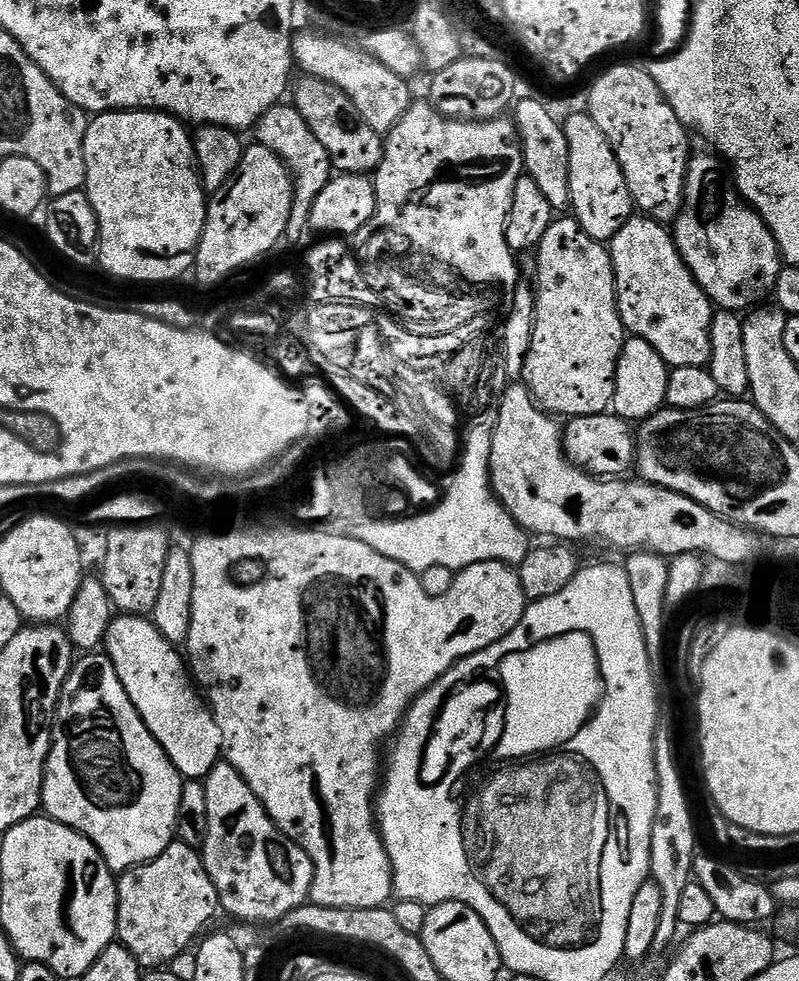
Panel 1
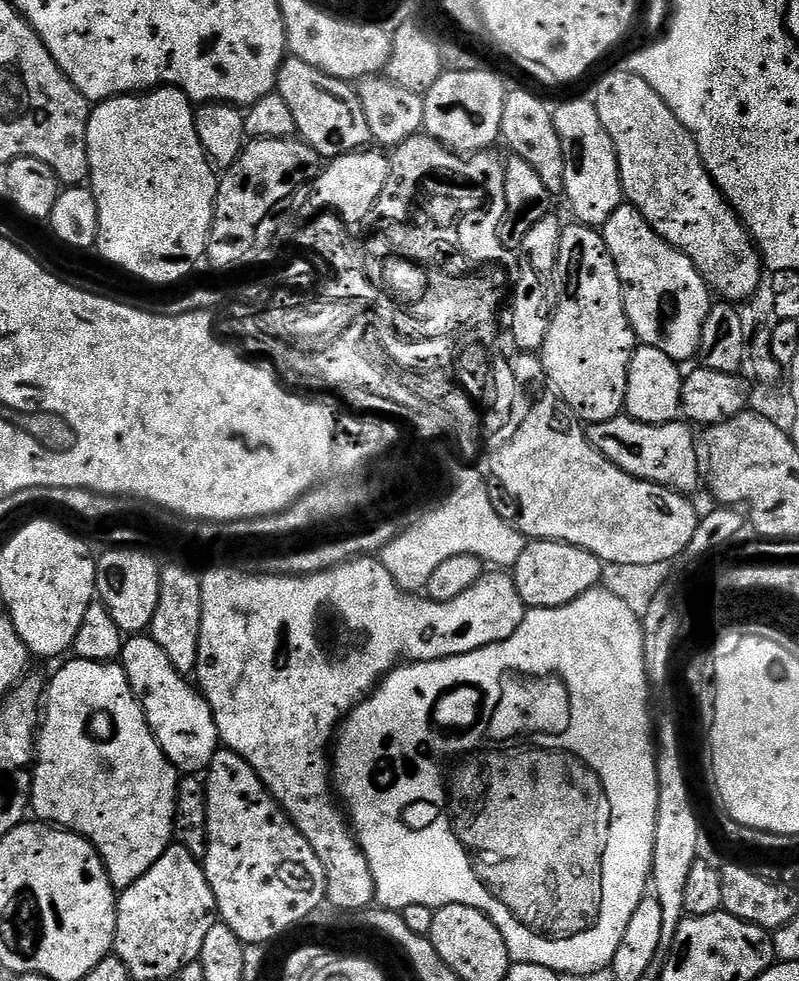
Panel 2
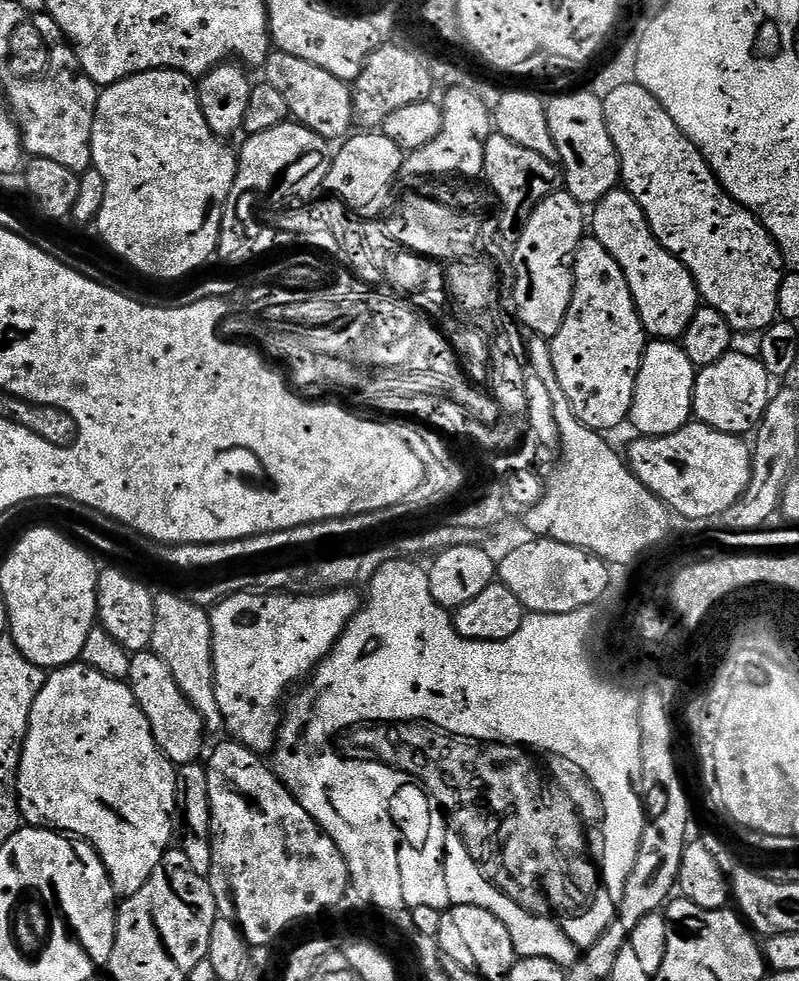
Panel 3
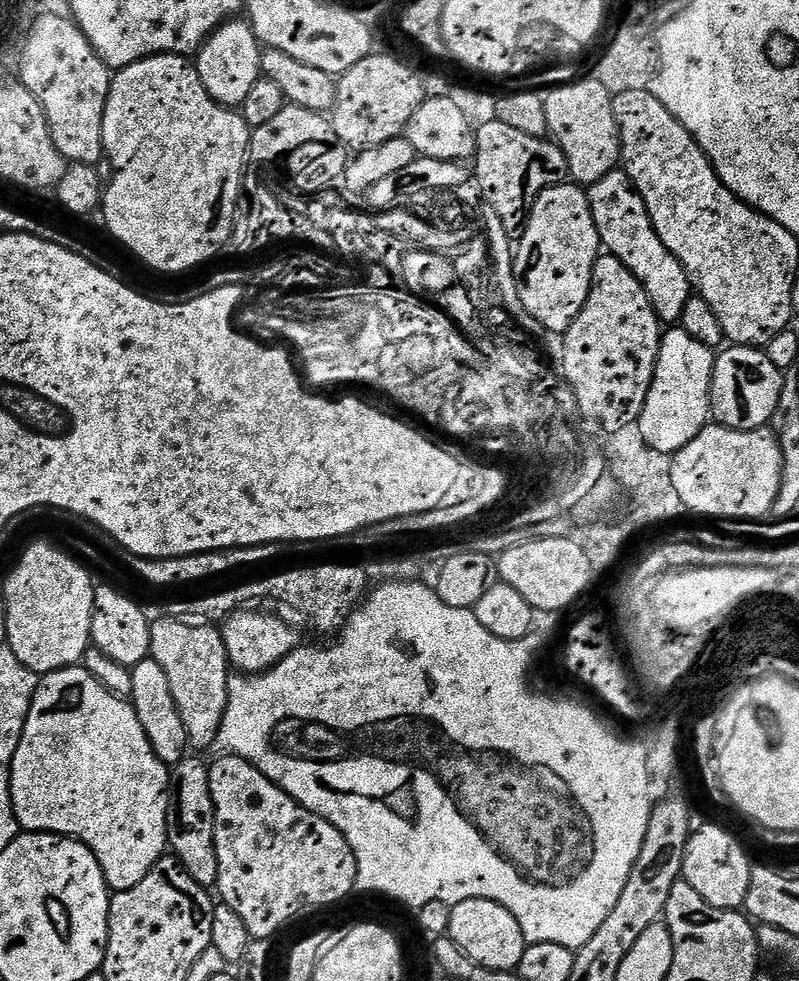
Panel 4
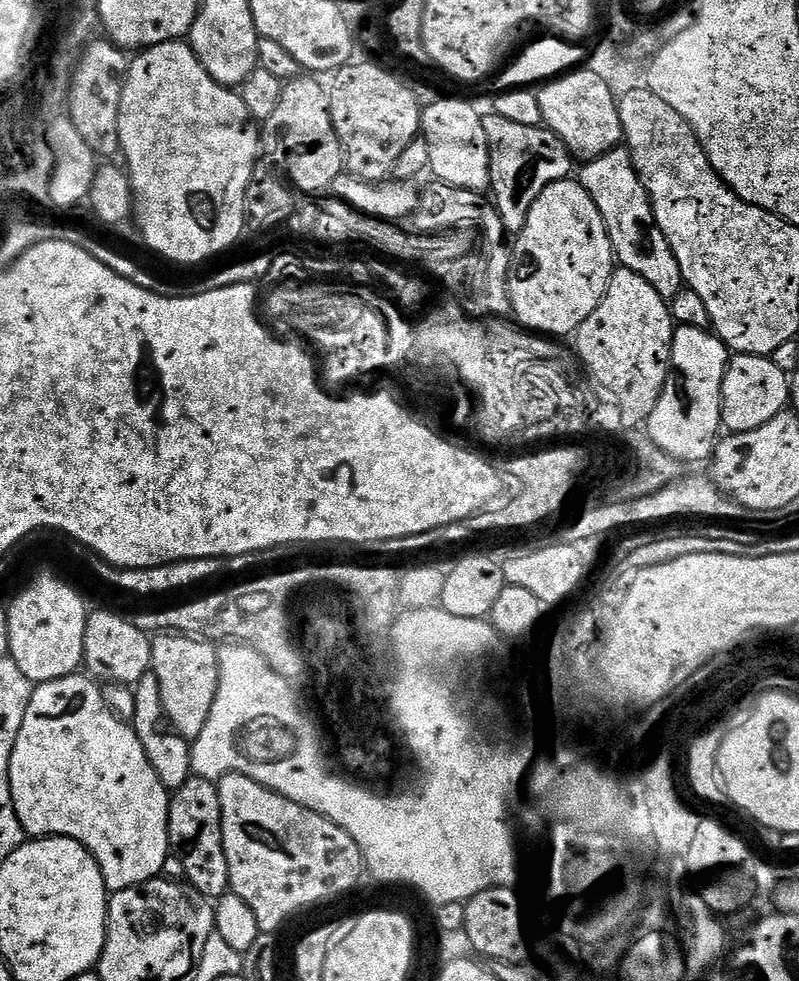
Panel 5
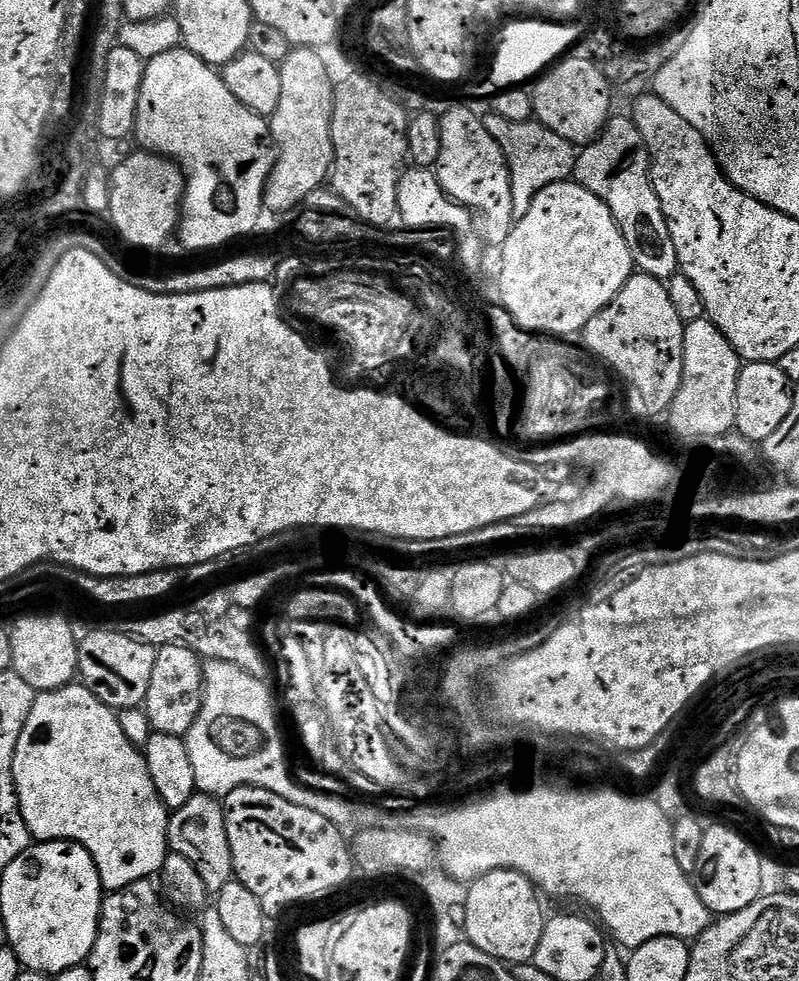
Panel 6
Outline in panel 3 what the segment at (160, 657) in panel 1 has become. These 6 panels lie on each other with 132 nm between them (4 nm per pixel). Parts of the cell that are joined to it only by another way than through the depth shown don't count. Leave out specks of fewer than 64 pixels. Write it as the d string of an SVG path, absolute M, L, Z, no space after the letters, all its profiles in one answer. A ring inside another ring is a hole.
M151 650L137 652L129 662L126 680L136 696L138 706L142 706L150 722L150 730L154 734L156 745L164 751L164 757L177 766L197 763L205 751L204 719L200 717L198 710L194 710L194 706L182 694L182 690L178 690L178 682L174 682L170 666L166 666L166 662L162 662L162 658L158 658Z

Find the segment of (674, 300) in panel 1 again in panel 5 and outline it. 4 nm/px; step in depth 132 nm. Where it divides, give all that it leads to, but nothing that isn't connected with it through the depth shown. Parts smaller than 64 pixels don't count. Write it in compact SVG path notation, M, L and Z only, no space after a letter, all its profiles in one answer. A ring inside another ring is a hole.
M627 147L612 148L597 160L587 161L583 167L578 172L578 179L586 194L594 198L594 206L598 206L602 222L606 222L606 230L610 234L619 267L634 270L634 274L646 278L646 282L650 282L650 286L658 290L663 300L671 302L674 294L685 287L684 275L678 266L678 258L674 258L662 230L656 225L652 203L642 186Z

